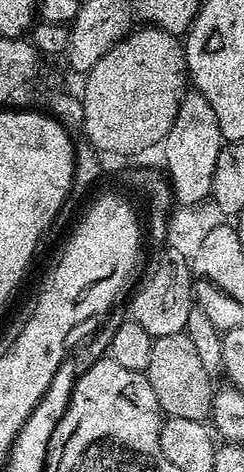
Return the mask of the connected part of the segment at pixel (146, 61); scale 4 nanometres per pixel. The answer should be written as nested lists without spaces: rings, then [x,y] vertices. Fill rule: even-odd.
[[[157,26],[139,27],[137,30],[131,31],[129,34],[123,36],[116,46],[112,46],[112,50],[108,50],[108,54],[104,54],[104,58],[97,60],[92,66],[92,70],[85,73],[84,80],[86,80],[86,85],[83,86],[82,92],[80,91],[80,99],[82,101],[82,109],[84,110],[84,126],[82,127],[82,132],[84,133],[85,139],[100,152],[111,152],[113,155],[120,154],[134,158],[138,152],[166,138],[168,130],[176,118],[176,110],[180,110],[182,97],[185,96],[188,91],[186,50],[183,41],[179,39],[179,37],[171,34],[171,32],[165,32],[163,28]]]

